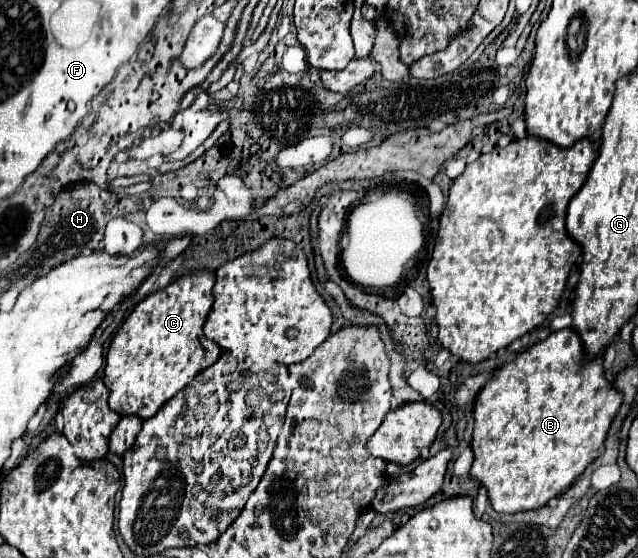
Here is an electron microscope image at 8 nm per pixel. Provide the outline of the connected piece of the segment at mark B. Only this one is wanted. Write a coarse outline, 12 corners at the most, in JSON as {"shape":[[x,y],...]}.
{"shape":[[549,334],[485,382],[473,466],[537,510],[603,452],[621,392]]}

